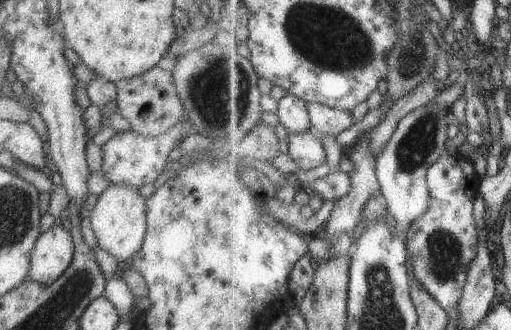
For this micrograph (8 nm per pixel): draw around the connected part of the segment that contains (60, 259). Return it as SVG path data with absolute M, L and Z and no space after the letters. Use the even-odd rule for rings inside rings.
M52 226L39 233L29 259L27 277L48 285L70 265L73 256L70 232L62 226Z

